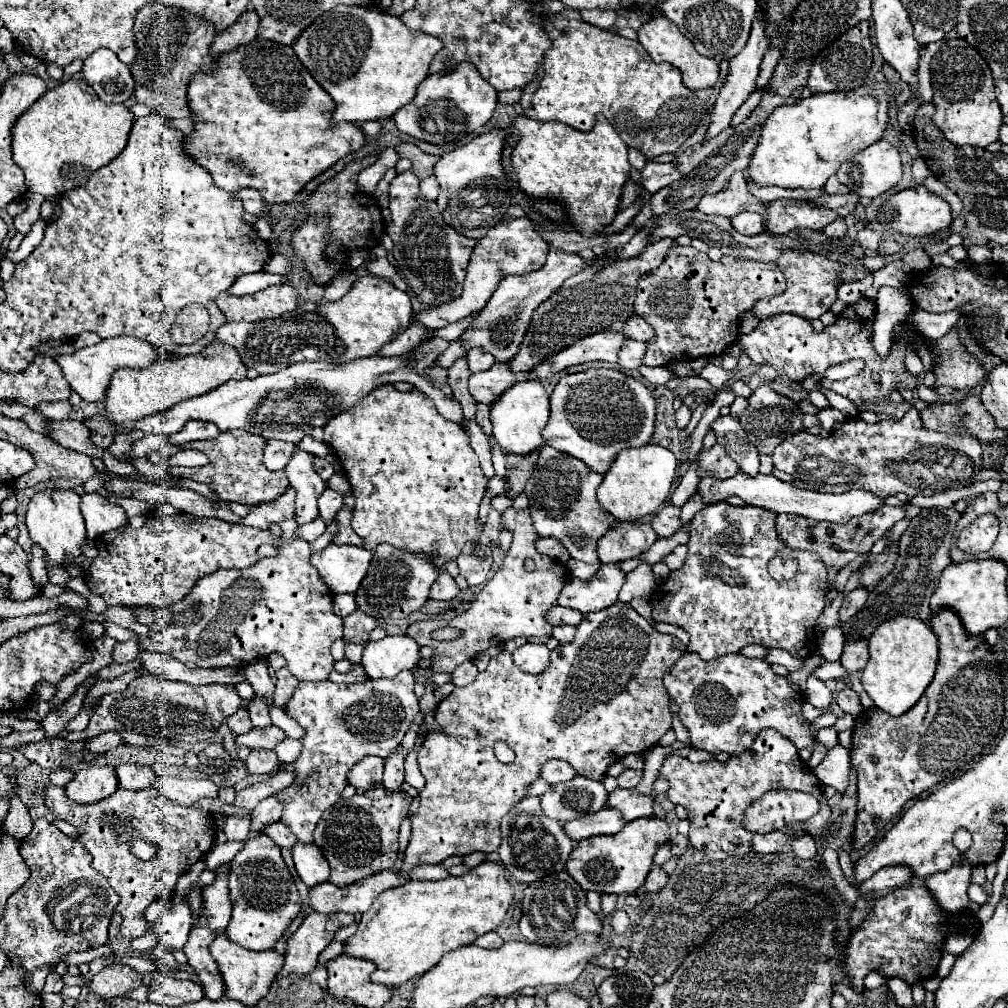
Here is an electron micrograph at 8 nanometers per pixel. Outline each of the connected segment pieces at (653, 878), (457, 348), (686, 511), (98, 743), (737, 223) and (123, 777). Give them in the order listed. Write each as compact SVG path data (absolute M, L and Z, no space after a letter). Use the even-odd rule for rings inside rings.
M654 865L642 889L644 889L644 891L660 891L660 889L666 885L666 881L668 881L666 871L664 871L660 865Z
M452 341L450 347L440 355L440 359L434 361L434 365L440 365L440 367L444 367L444 369L450 369L452 363L454 363L458 357L462 357L462 355L466 355L466 351L462 349L462 345L456 343L456 341Z
M694 493L694 495L684 503L684 507L682 507L682 515L680 515L682 523L690 523L692 517L696 515L696 511L698 511L698 509L704 509L704 507L706 507L704 499L702 499L698 493Z
M106 731L94 739L88 739L86 749L92 753L106 753L106 751L118 747L120 743L122 743L122 737L116 731Z
M740 213L740 215L734 215L732 217L732 227L742 233L742 235L758 235L764 231L764 219L760 213Z
M126 763L126 765L116 765L116 777L118 777L118 787L122 789L146 789L152 785L154 779L154 771L152 767L146 765L134 765L134 763Z

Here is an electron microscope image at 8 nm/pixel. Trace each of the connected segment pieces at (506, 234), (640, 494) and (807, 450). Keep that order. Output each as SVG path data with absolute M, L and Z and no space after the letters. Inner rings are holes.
M528 217L506 219L504 223L498 223L496 227L488 229L486 235L482 239L478 239L474 251L472 251L470 263L468 263L462 295L448 305L438 305L438 307L414 313L414 319L418 319L424 327L434 331L434 329L440 329L448 323L456 323L464 317L470 317L470 315L478 313L488 303L490 295L494 293L494 289L500 281L500 275L504 275L504 273L508 273L508 275L532 273L546 263L546 255L548 255L548 243L542 241L542 237L534 231L532 221Z
M652 443L640 449L624 449L618 453L610 471L604 475L596 499L602 505L602 509L614 515L618 521L638 521L646 515L658 513L658 509L670 495L674 477L676 477L676 457L672 451Z
M912 407L900 421L878 421L878 423L874 423L874 425L868 425L868 423L864 423L860 417L850 417L850 419L846 419L844 421L844 425L838 429L838 431L832 431L830 433L830 437L820 437L820 435L810 435L810 433L806 433L806 431L800 431L800 433L796 433L796 435L792 435L792 437L788 437L786 441L782 441L778 447L776 447L776 451L774 451L774 455L772 455L772 459L774 459L774 469L780 469L780 471L784 471L784 473L790 473L792 477L794 477L794 481L792 481L792 485L796 485L796 487L800 487L800 489L812 489L812 491L822 491L822 493L846 493L846 491L850 491L850 489L866 489L866 491L870 491L870 493L874 493L874 495L880 495L880 497L884 498L884 504L890 506L902 506L903 503L899 501L895 496L888 495L896 495L898 491L902 491L902 493L906 493L908 495L908 499L912 499L912 497L916 497L916 495L934 495L934 493L944 493L944 491L948 491L948 489L960 489L960 487L966 487L970 481L972 481L972 477L974 477L974 473L976 471L980 471L984 465L982 465L982 447L980 447L980 441L976 439L976 437L962 437L962 435L948 435L948 433L934 433L934 431L930 431L930 429L926 429L924 425L922 425L922 421L920 421L920 415L918 415L918 411ZM848 469L860 469L858 473L854 473L852 475L852 481L846 481L848 479Z

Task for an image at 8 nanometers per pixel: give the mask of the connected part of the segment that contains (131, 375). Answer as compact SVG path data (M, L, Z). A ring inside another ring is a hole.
M214 341L198 355L178 357L170 361L156 361L146 369L116 371L112 375L112 383L108 387L108 395L104 403L106 403L108 417L112 421L128 423L128 421L138 421L152 413L162 413L184 399L204 395L206 391L212 391L214 387L220 387L230 379L244 379L244 377L246 377L246 367L240 355L228 345Z

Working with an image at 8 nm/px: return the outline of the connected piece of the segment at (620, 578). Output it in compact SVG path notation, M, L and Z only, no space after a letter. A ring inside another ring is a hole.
M602 565L600 571L588 581L580 581L576 577L568 579L558 597L558 603L562 607L576 609L582 615L606 609L618 601L624 579L626 575L616 565Z

